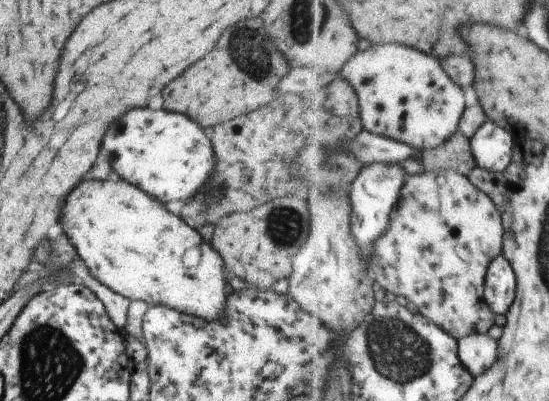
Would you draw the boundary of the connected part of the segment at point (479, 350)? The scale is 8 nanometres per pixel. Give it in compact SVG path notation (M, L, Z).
M470 335L459 339L461 358L468 371L475 377L480 377L492 369L492 365L498 361L498 341L490 335Z

